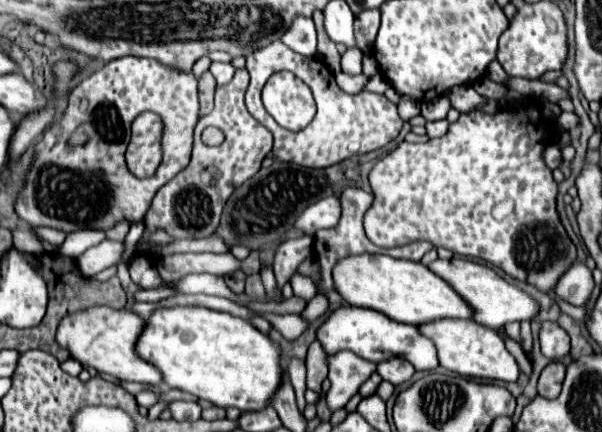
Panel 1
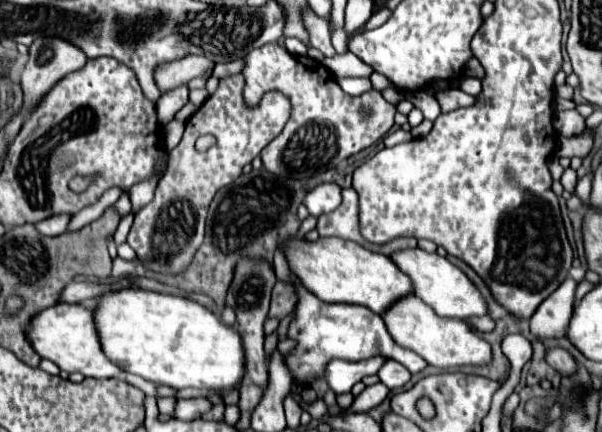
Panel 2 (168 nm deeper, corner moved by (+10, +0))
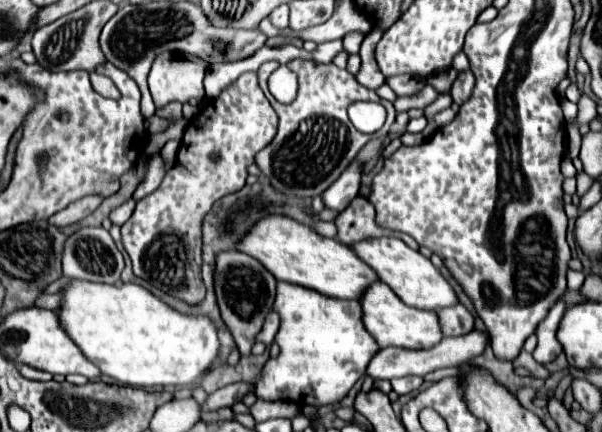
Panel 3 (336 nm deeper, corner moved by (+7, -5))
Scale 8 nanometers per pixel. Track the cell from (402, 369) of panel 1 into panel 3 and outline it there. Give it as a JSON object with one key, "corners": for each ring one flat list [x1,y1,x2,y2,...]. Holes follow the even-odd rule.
{"corners":[[403,376,403,378,393,378,391,386,397,394,409,394,413,390,417,390,423,384,421,376]]}

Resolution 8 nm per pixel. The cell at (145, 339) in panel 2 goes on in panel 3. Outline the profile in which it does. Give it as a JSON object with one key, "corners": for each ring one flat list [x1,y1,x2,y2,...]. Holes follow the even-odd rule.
{"corners":[[73,280,63,290,63,306,59,310,59,318,67,334,83,350,83,354,95,366,99,366,103,374,125,386,189,386,195,384,203,374,213,370,219,356,217,326,207,316,183,314,139,284,109,286]]}

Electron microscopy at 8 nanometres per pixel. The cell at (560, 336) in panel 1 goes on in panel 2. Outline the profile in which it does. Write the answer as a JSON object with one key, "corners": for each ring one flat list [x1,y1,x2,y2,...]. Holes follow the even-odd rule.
{"corners":[[560,347,552,349,546,353,546,361,562,375,562,377,568,377,568,375,574,375,576,369,578,369,578,363,572,359,572,355]]}

